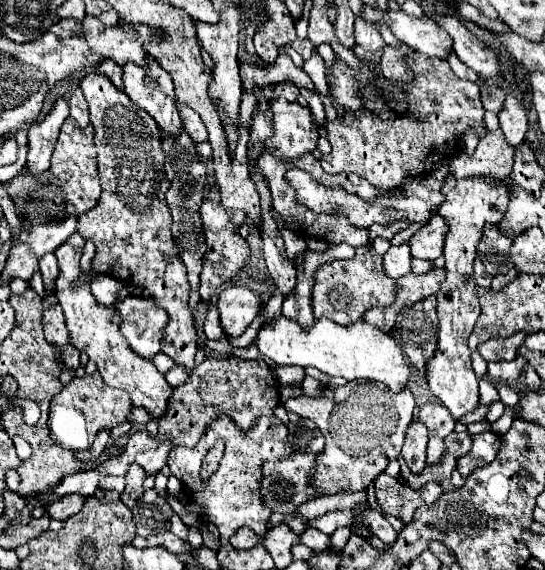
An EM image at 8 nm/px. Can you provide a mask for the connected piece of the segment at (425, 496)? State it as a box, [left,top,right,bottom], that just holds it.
[375,473,443,523]

